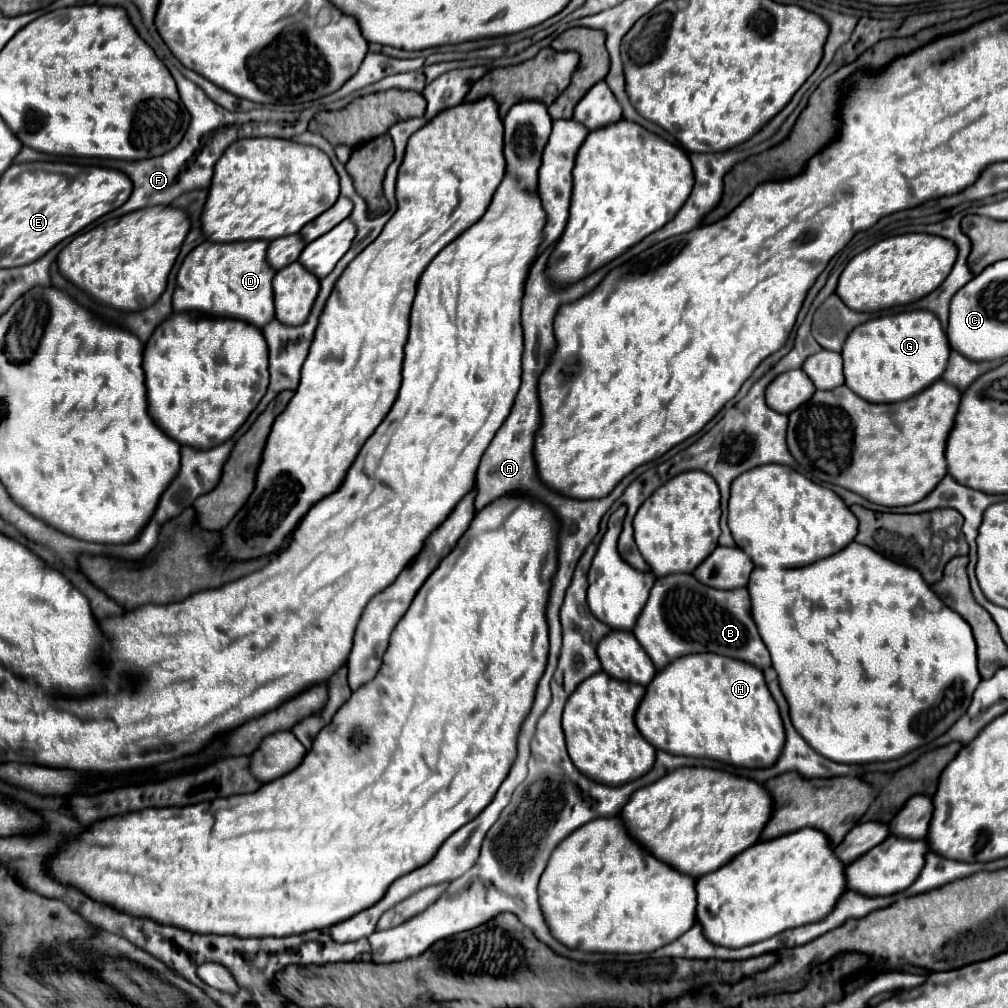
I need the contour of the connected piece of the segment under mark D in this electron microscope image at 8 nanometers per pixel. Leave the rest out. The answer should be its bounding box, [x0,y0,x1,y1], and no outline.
[172,240,274,328]

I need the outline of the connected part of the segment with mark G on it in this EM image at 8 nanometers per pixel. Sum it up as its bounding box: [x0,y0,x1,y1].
[844,310,948,402]

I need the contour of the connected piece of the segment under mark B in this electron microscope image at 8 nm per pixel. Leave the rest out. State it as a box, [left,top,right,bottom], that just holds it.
[632,574,772,670]

